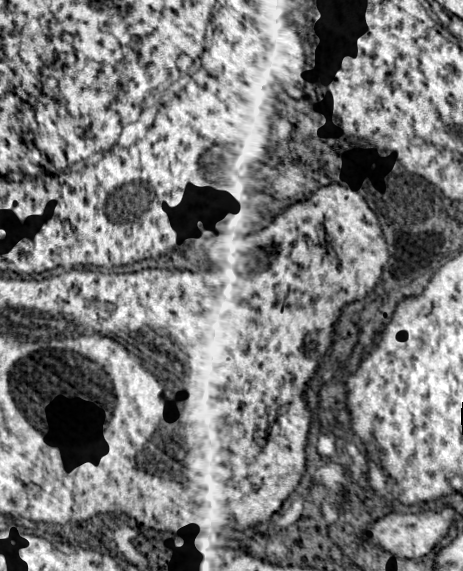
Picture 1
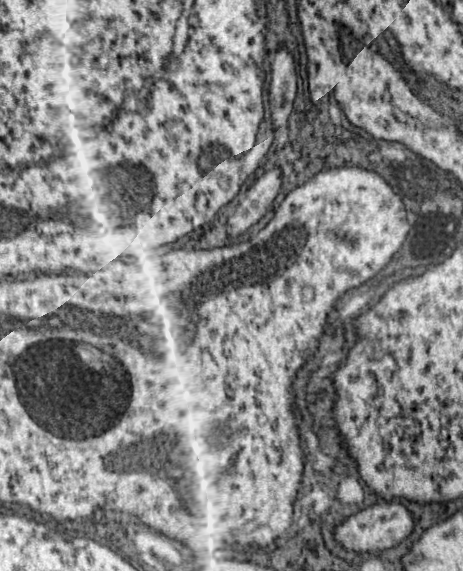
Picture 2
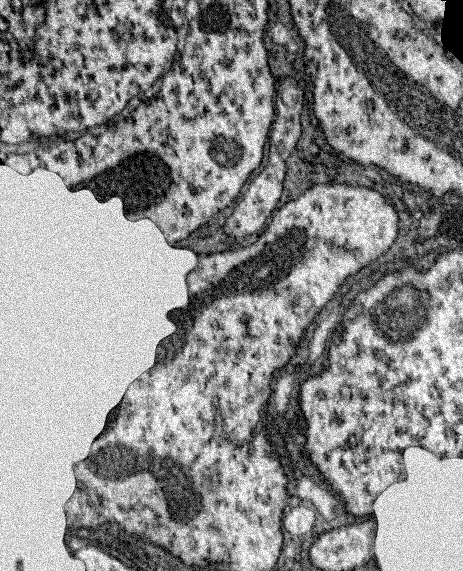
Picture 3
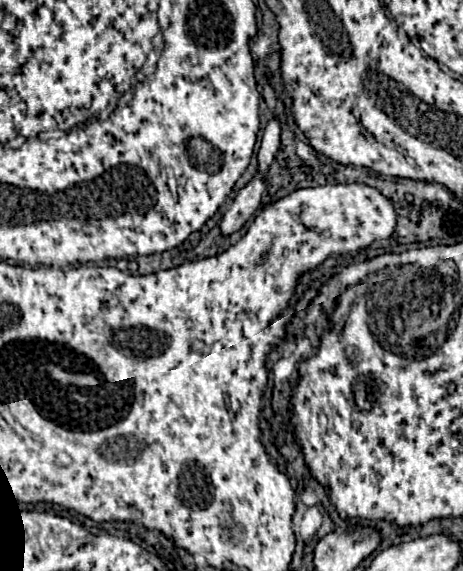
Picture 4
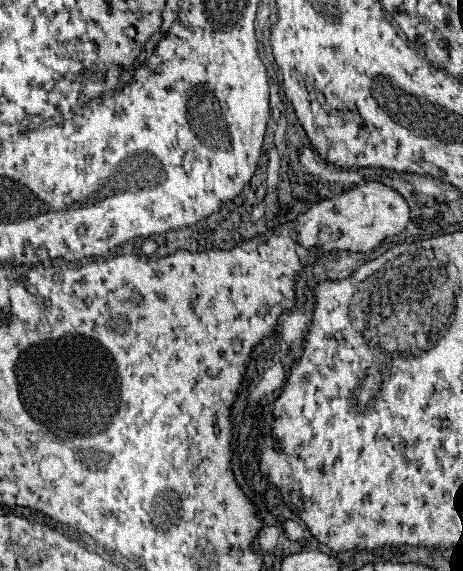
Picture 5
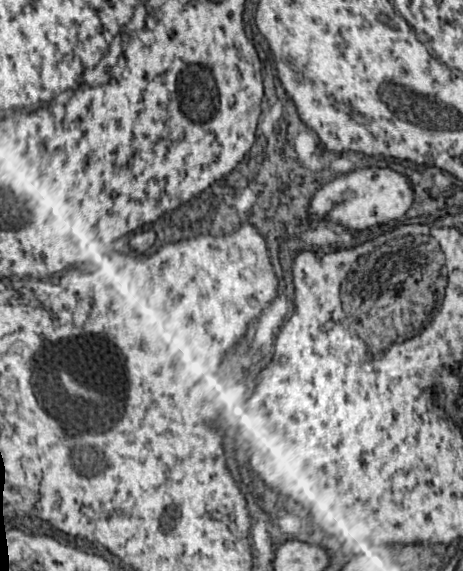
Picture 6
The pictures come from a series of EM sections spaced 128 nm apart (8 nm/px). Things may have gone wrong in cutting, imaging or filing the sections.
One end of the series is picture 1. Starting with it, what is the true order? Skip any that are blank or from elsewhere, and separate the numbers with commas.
1, 2, 3, 4, 5, 6

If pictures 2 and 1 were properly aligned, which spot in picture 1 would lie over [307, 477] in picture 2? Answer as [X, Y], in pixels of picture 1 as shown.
[298, 477]

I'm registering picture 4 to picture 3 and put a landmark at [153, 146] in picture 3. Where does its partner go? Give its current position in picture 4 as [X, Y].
[140, 159]

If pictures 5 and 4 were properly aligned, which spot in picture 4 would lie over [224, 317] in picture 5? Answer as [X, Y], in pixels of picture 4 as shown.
[208, 319]

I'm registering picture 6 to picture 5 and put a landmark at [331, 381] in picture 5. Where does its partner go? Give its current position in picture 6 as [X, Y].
[324, 369]

